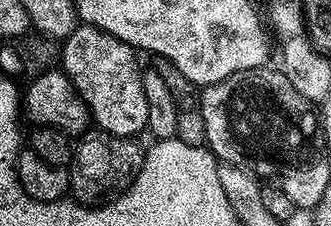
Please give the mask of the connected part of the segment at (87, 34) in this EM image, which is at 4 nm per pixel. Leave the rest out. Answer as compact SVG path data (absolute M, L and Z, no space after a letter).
M76 26L75 32L61 43L61 69L71 78L76 88L83 89L92 112L98 115L104 127L110 127L113 134L137 134L147 126L149 105L145 105L141 66L135 58L137 52L134 47L113 37L108 31L102 31L100 27Z

